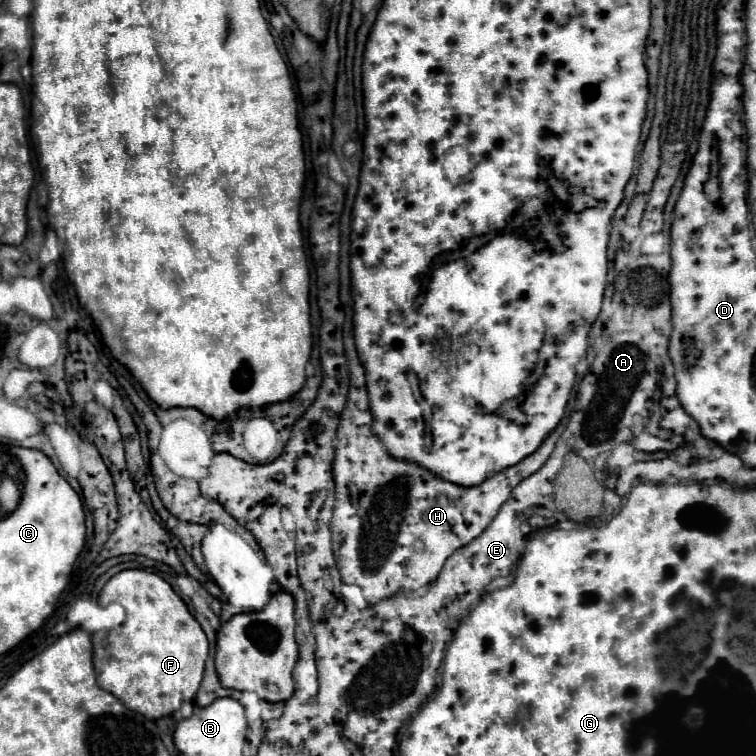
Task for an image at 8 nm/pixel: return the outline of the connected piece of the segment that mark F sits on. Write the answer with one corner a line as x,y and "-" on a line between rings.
127,569
113,575
99,593
99,605
109,603
123,605
127,617
119,627
93,635
99,687
147,719
173,715
183,701
193,701
203,679
209,645
183,599
159,575

